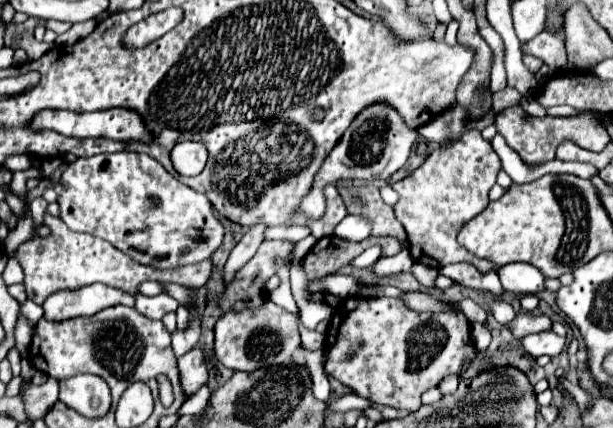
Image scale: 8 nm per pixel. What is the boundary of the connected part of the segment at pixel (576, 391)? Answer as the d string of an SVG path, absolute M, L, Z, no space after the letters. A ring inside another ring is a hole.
M564 377L559 378L559 383L568 391L571 391L573 395L575 395L575 401L577 401L579 409L585 409L585 407L589 405L589 397L587 397L587 393L583 393L583 391L581 391L581 387L577 387L575 383L572 384Z

